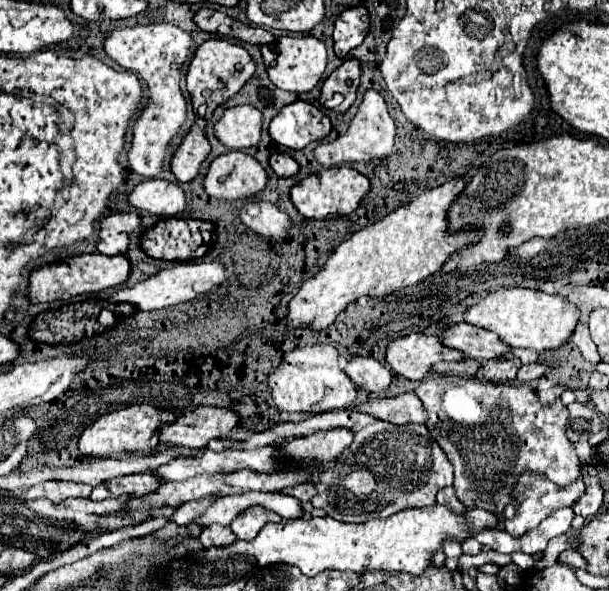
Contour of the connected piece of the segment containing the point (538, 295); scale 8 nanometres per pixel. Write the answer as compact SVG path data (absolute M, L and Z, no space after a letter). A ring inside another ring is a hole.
M503 288L491 292L465 312L465 322L495 332L509 346L533 348L537 352L553 350L565 344L571 338L577 320L579 310L565 298L527 288Z

